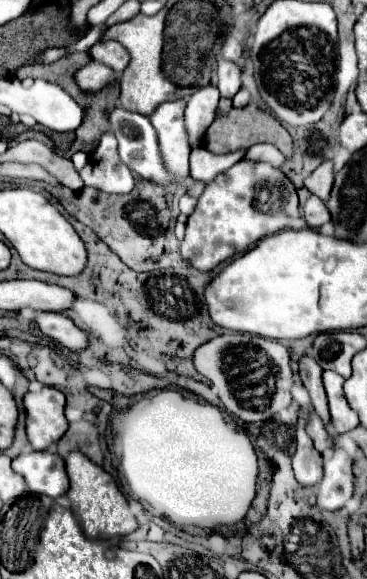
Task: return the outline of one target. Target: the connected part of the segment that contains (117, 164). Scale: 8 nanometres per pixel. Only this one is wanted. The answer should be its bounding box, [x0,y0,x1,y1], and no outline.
[80,132,134,194]

